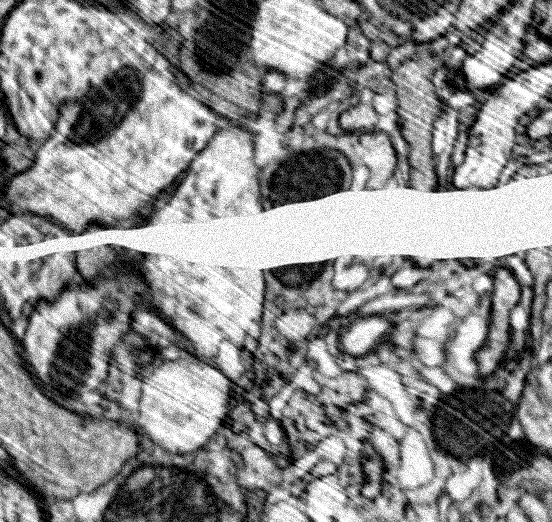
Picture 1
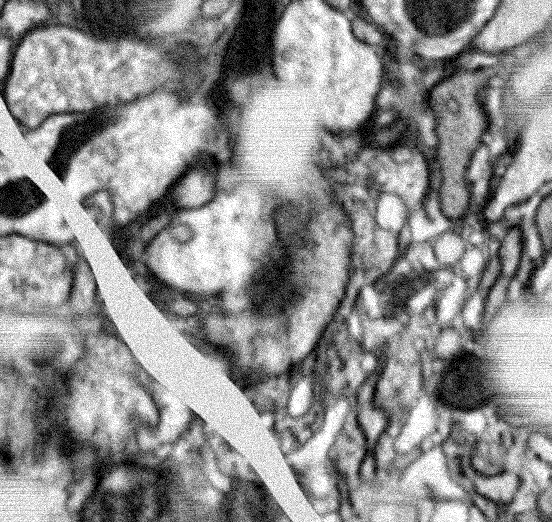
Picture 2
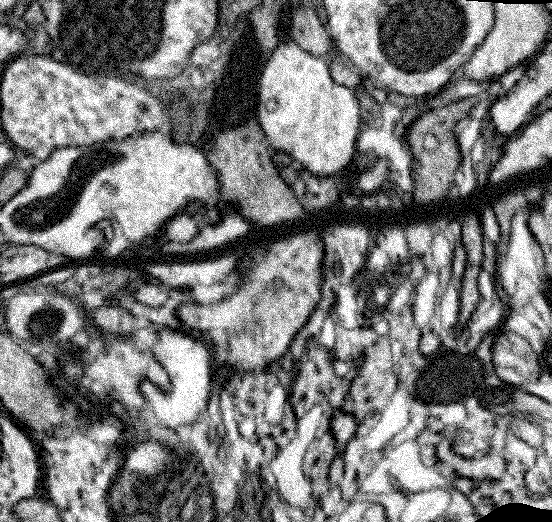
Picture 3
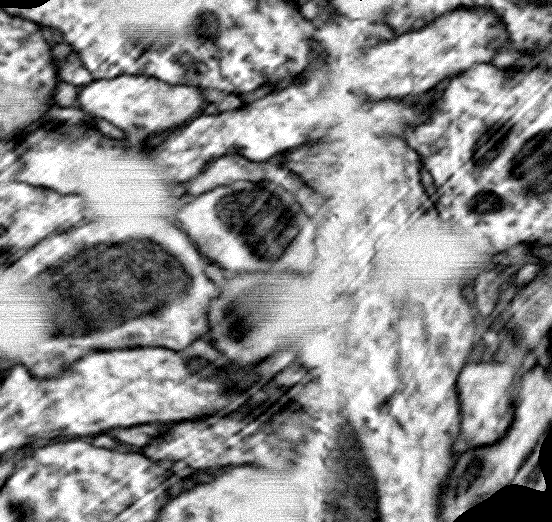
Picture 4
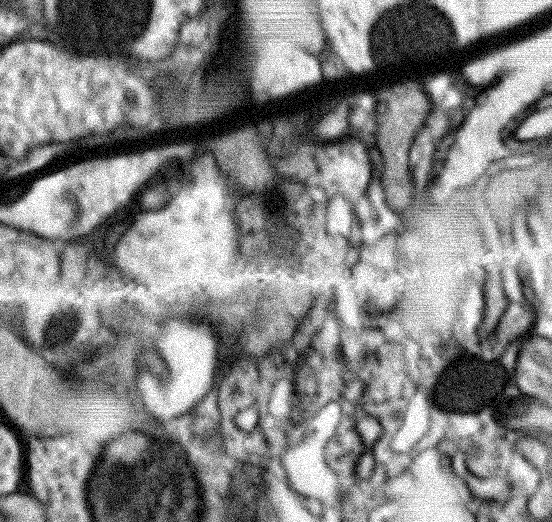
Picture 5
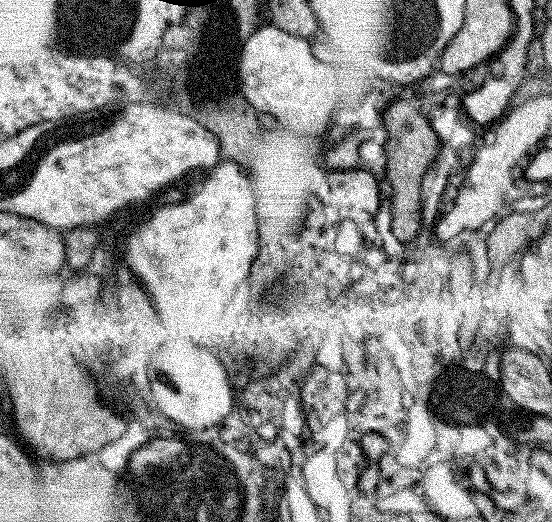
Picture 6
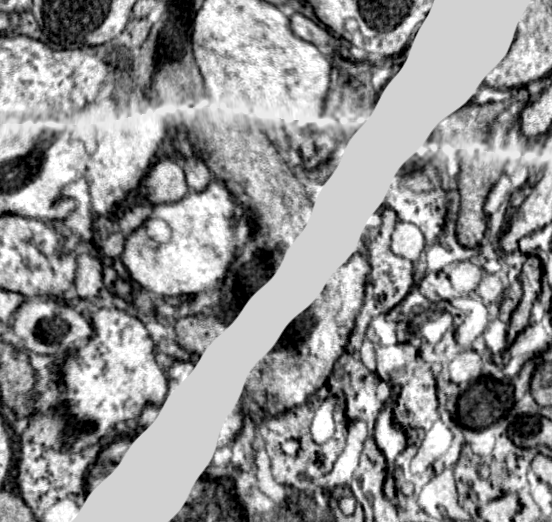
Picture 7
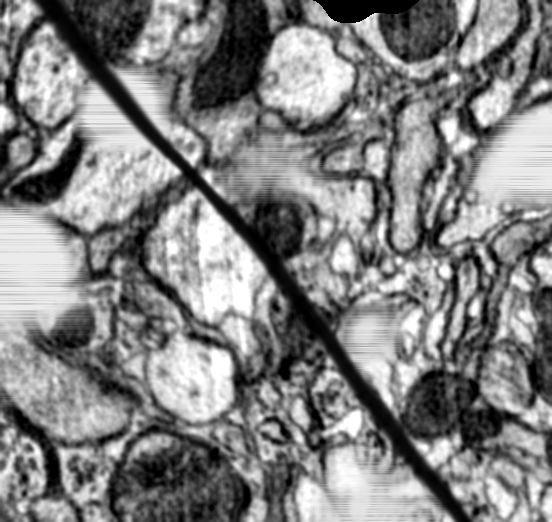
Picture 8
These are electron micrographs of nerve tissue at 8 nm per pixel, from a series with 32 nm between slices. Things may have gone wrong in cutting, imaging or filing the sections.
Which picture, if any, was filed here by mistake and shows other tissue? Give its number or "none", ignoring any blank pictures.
4

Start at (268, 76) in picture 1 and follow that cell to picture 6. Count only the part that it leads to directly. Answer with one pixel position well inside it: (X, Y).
(269, 122)

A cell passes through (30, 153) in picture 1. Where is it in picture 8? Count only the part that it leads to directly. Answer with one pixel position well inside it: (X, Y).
(20, 152)

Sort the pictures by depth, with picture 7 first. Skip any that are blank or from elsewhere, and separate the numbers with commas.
7, 2, 3, 5, 6, 8, 1

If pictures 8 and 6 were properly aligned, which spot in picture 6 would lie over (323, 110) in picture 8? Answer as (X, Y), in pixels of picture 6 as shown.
(311, 111)

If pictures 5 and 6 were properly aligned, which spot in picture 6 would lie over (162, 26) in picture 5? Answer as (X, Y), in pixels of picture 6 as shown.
(145, 33)

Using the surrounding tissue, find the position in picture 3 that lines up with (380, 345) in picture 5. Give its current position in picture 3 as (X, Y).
(368, 346)

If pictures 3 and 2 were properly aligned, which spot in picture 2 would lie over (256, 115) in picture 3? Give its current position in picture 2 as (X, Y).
(272, 64)

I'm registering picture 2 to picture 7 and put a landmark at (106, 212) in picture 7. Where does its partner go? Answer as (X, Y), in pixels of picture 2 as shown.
(128, 220)

